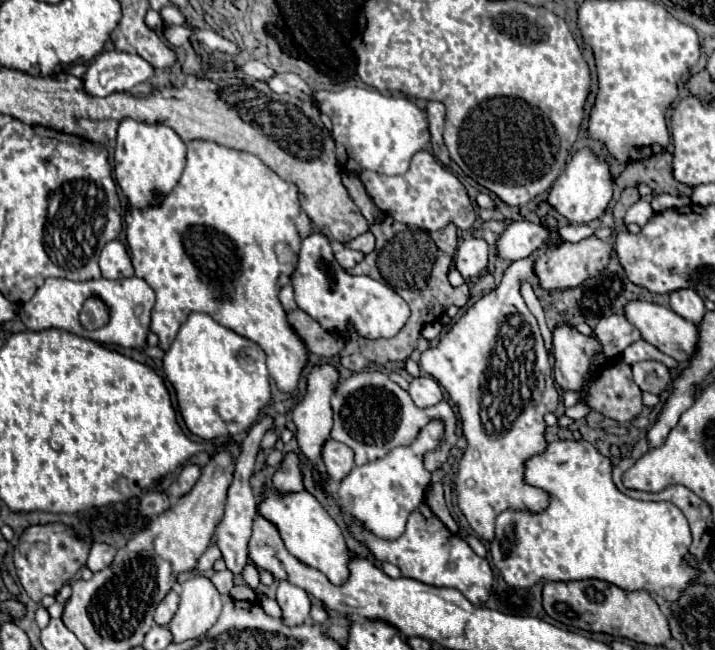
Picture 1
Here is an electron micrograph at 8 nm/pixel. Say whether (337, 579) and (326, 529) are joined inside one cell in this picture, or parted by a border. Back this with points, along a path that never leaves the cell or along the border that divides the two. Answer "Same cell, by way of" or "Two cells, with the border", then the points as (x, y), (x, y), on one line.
Same cell, by way of (319, 545)

